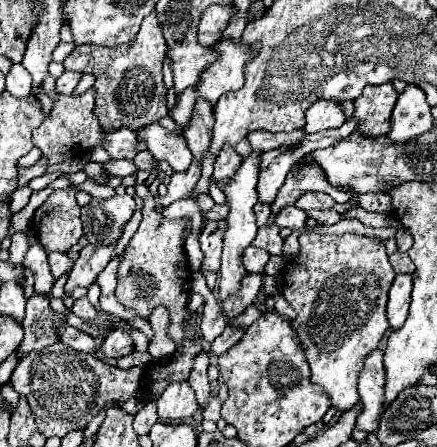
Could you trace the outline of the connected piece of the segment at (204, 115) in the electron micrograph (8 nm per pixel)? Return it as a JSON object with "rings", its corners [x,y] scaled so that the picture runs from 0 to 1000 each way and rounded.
{"rings":[[[455,221],[455,230],[446,235],[446,266],[437,266],[437,284],[428,284],[428,293],[419,293],[428,324],[442,342],[442,351],[460,365],[460,400],[451,405],[437,445],[451,445],[460,432],[478,432],[478,414],[487,405],[487,365],[492,365],[492,347],[478,338],[478,320],[483,320],[483,289],[492,280],[487,266],[487,248],[483,239],[474,239],[474,230],[465,230]]]}

